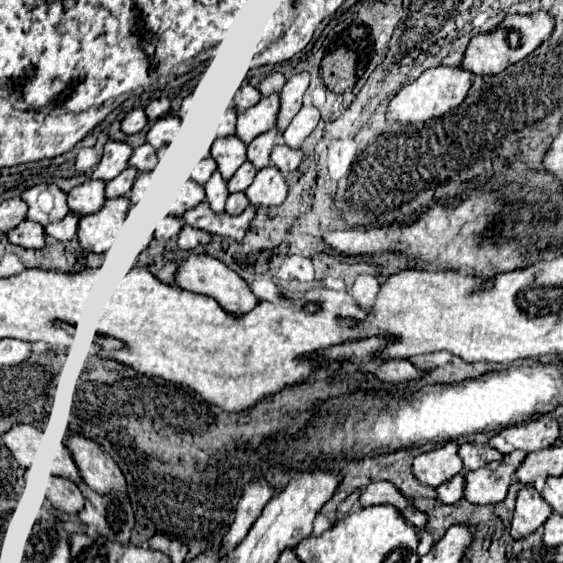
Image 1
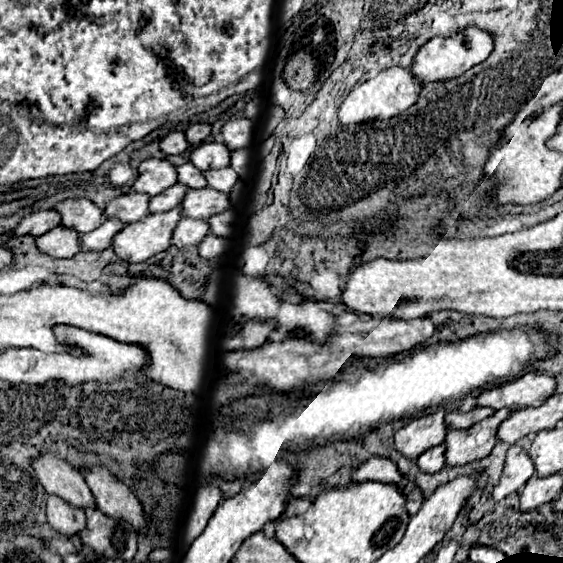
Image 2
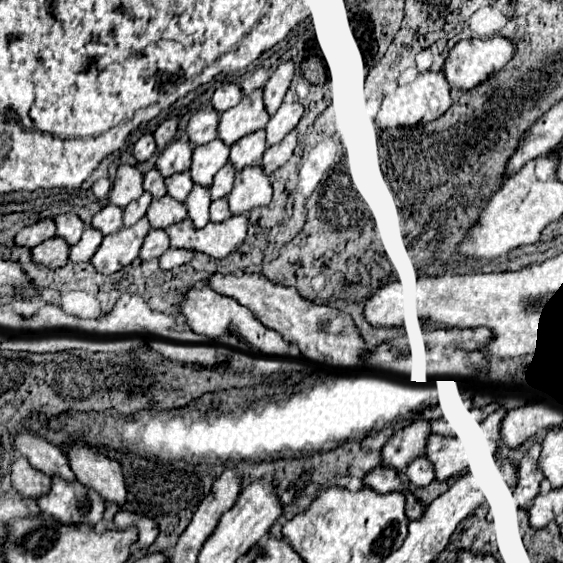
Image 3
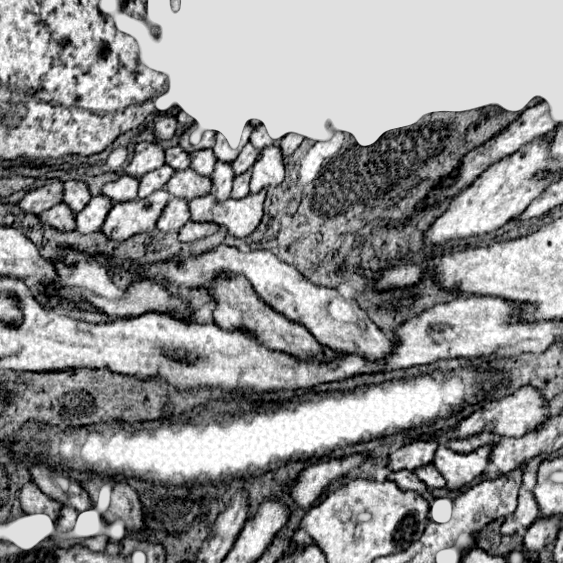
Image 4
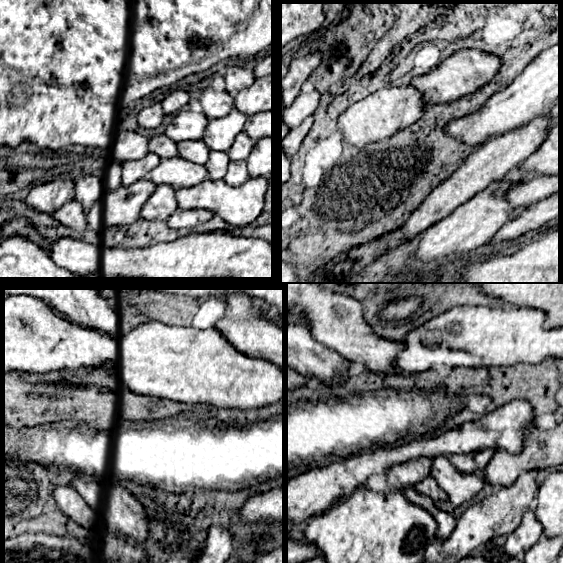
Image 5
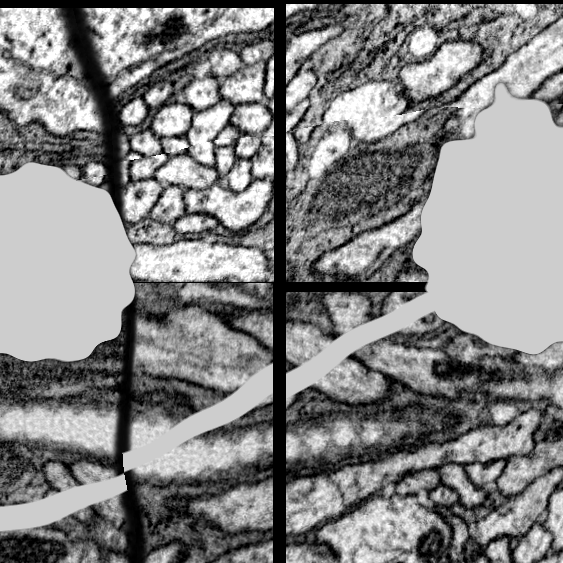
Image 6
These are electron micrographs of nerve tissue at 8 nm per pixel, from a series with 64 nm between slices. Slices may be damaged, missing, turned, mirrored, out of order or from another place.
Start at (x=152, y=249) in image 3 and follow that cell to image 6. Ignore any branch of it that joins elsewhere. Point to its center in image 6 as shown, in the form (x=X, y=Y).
(x=172, y=207)

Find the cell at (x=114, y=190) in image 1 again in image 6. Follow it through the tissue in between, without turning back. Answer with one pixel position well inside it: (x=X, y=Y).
(x=143, y=169)

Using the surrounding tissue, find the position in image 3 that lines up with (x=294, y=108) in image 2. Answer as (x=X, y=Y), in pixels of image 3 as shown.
(x=309, y=111)

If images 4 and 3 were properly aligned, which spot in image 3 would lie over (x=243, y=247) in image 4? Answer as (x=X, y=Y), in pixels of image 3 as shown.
(x=231, y=268)

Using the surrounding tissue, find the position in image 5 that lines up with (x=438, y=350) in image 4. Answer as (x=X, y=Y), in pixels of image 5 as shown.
(x=429, y=360)

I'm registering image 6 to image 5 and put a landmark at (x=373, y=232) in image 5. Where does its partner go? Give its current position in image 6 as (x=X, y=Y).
(x=382, y=224)

